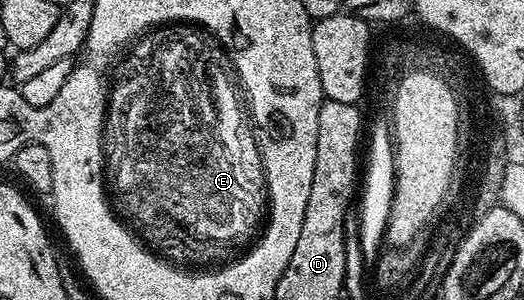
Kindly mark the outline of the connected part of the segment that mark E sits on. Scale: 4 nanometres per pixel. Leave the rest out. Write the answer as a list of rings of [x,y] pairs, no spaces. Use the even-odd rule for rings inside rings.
[[[162,24],[142,34],[128,47],[127,53],[129,55],[122,60],[121,67],[118,68],[117,75],[111,78],[111,85],[107,90],[105,133],[103,135],[105,148],[103,178],[107,183],[108,193],[111,195],[111,205],[114,211],[128,223],[132,233],[154,254],[164,258],[170,264],[176,264],[181,268],[209,268],[214,264],[228,263],[231,258],[229,253],[232,250],[237,250],[240,246],[245,245],[248,247],[254,241],[267,214],[265,164],[261,161],[257,140],[247,121],[247,114],[243,109],[238,87],[231,77],[231,59],[218,39],[193,24]],[[181,86],[189,86],[189,98],[185,98],[185,102],[181,102]]]

